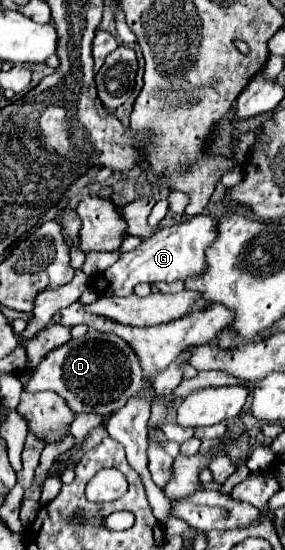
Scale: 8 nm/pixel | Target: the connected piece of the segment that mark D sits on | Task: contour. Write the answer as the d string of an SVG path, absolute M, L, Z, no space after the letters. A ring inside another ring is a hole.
M88 333L84 339L72 339L70 343L60 345L60 349L52 349L44 361L32 373L28 391L56 391L74 413L90 411L110 415L118 407L122 407L130 397L138 395L138 391L148 389L142 379L142 369L136 353L130 349L126 341L112 333Z

